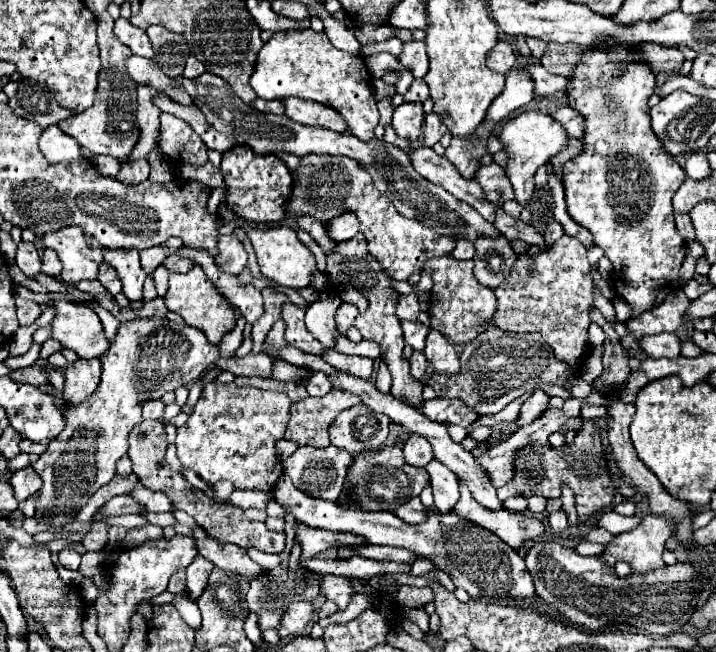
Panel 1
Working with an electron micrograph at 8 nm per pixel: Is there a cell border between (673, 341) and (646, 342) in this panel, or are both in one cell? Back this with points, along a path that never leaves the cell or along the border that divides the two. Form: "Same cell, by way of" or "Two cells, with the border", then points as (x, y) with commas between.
Same cell, by way of (659, 340)

